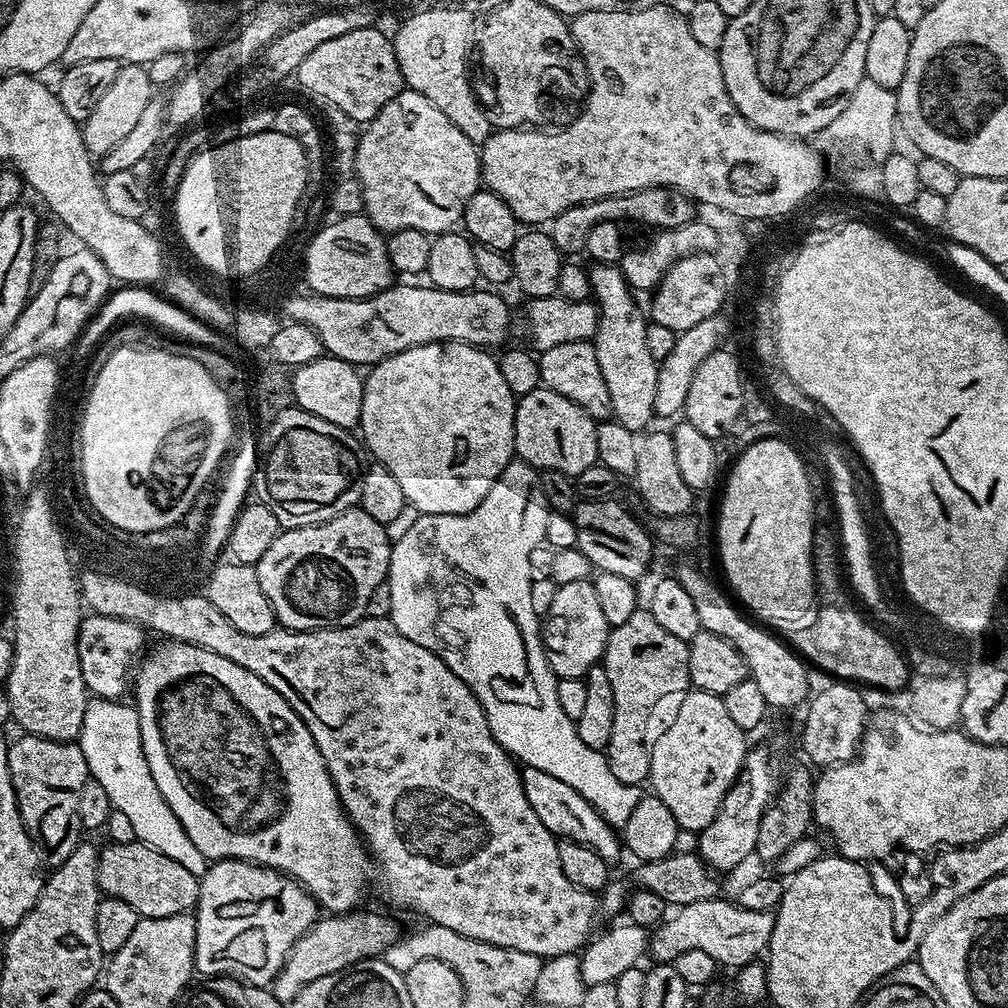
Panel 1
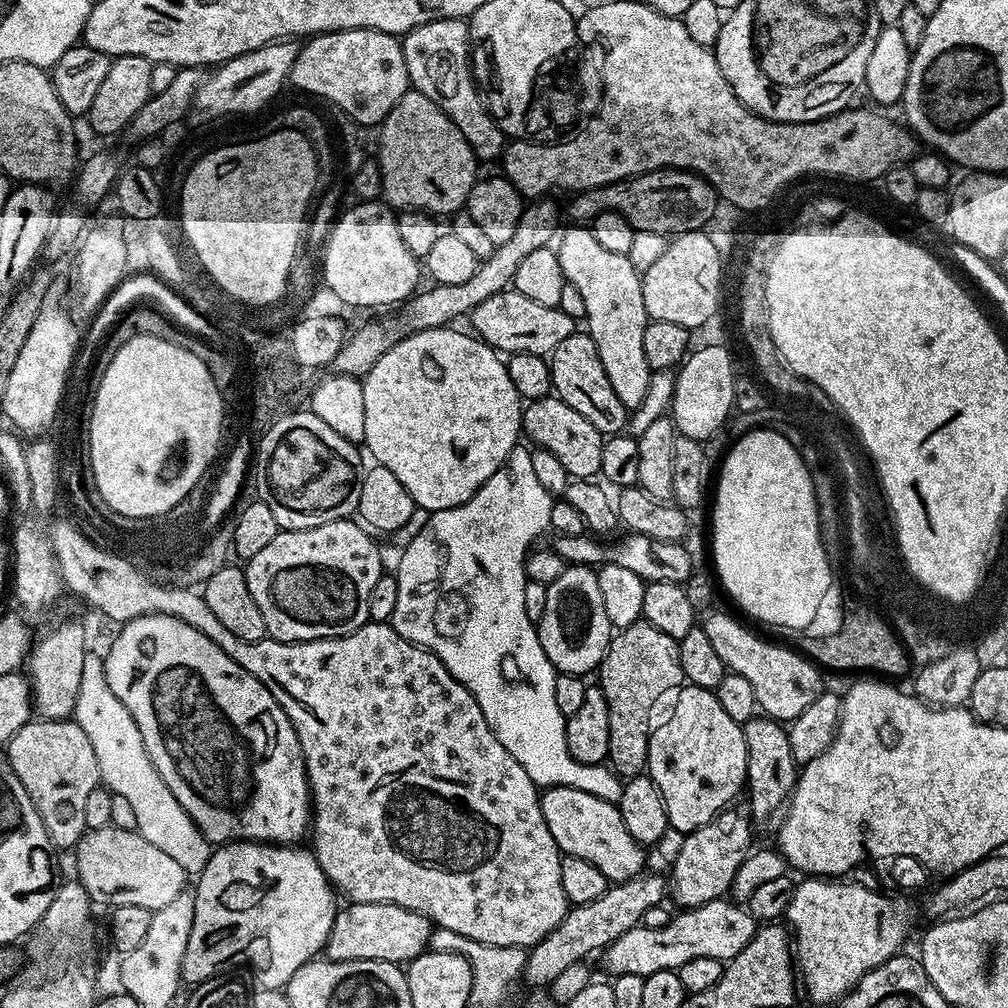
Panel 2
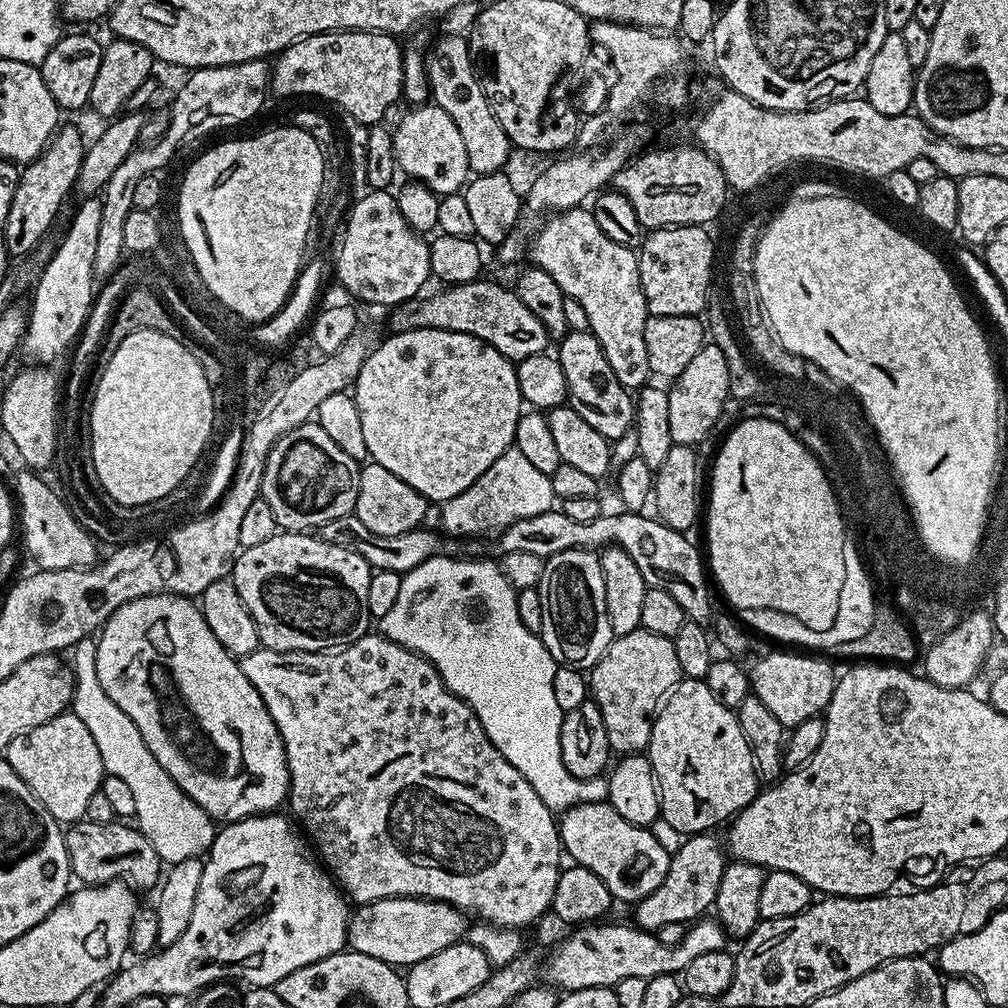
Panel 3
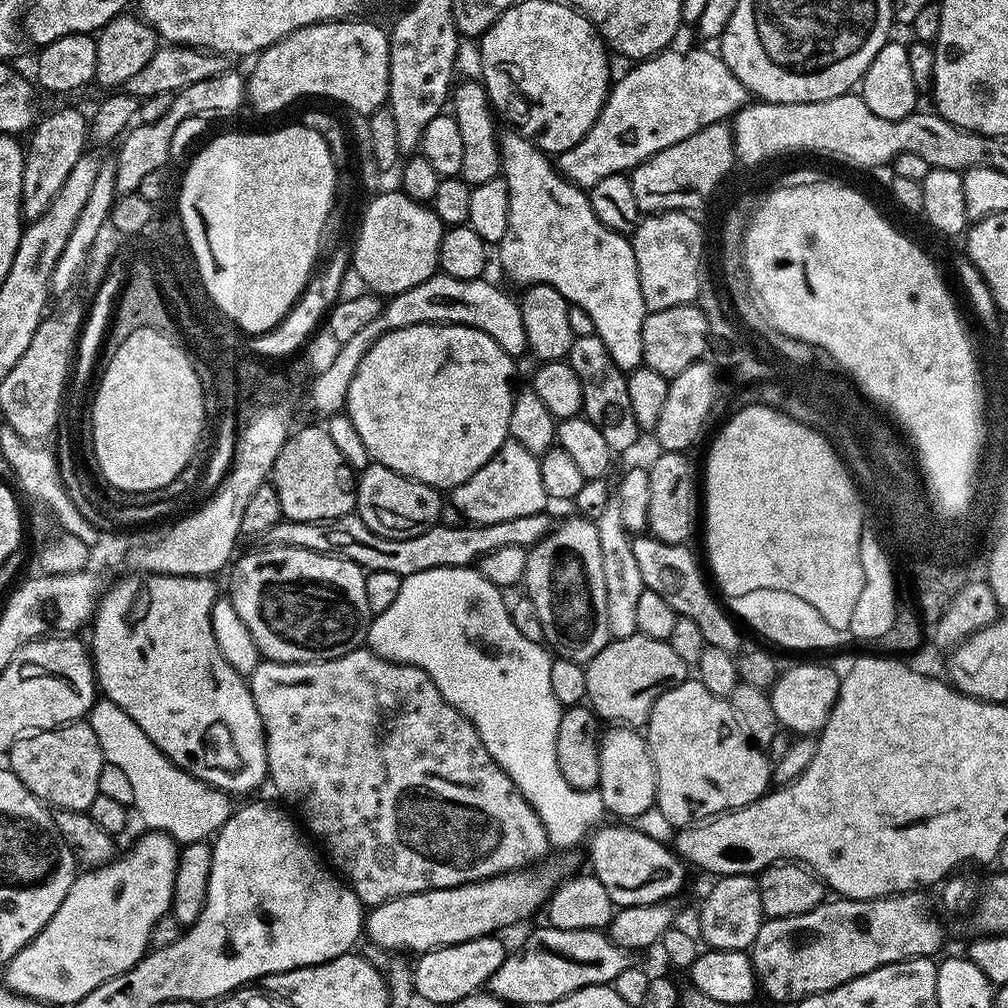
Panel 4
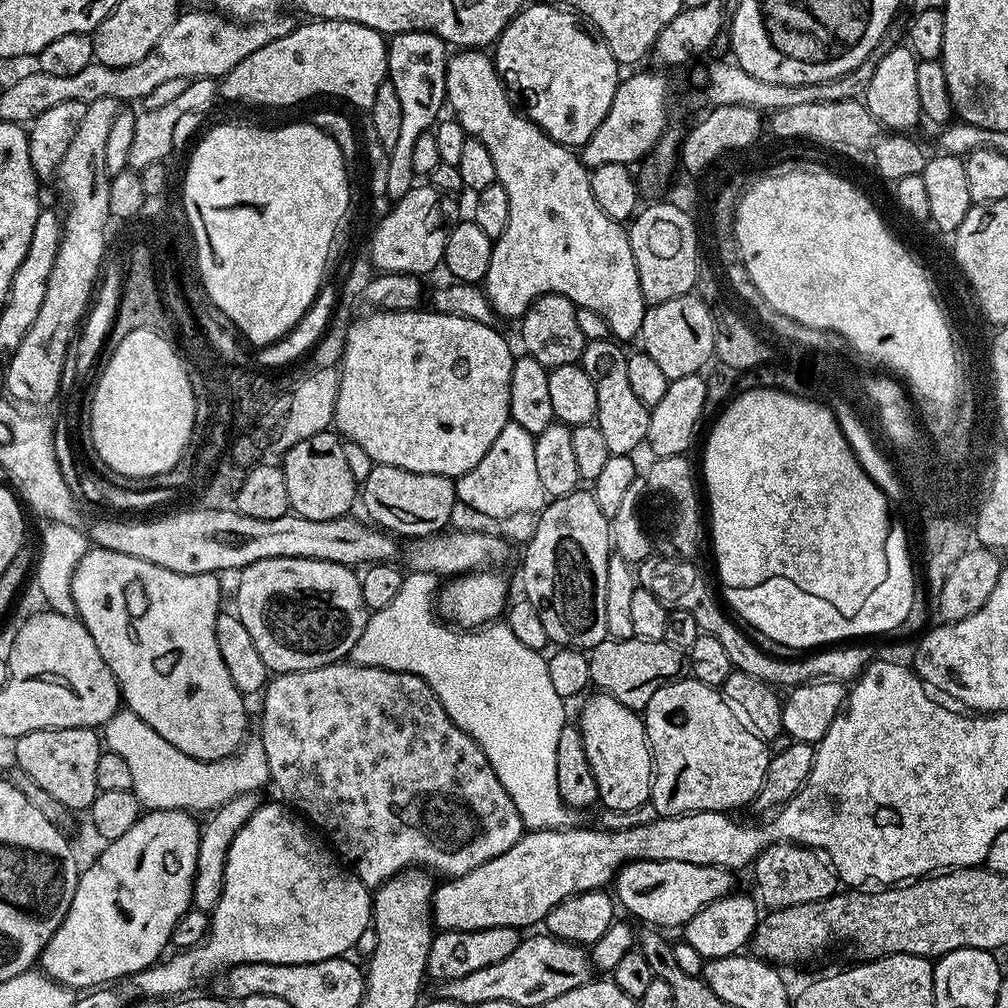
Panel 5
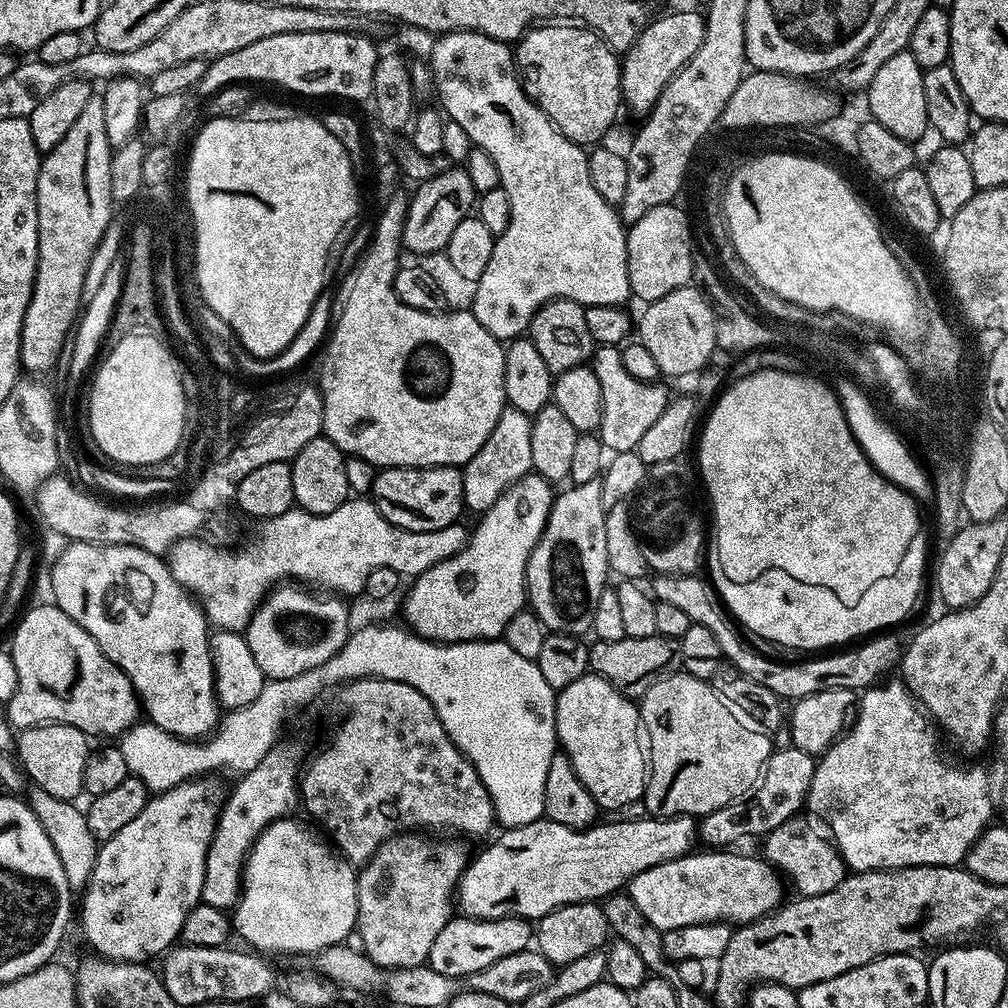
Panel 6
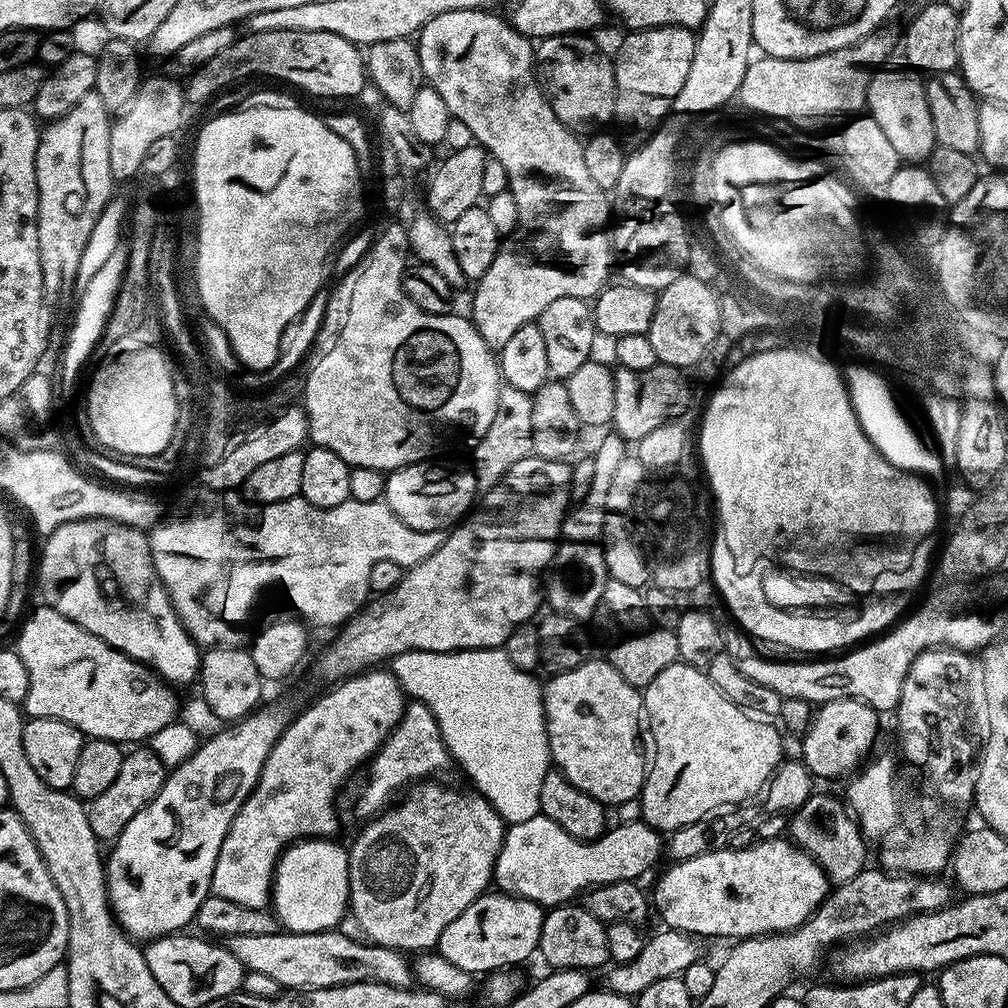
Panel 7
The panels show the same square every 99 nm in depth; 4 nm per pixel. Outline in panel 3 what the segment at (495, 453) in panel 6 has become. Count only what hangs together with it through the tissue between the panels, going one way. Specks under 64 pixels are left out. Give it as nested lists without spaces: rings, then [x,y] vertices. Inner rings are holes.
[[[513,446],[501,454],[498,462],[494,462],[494,466],[474,482],[474,486],[443,501],[440,524],[452,536],[484,536],[487,532],[499,534],[522,518],[553,511],[552,503],[552,477],[542,474],[542,470],[537,470],[522,455],[522,450]]]

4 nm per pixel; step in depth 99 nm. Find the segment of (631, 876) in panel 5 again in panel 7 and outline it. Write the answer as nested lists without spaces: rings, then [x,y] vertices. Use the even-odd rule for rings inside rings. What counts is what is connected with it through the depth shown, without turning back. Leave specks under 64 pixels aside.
[[[791,839],[761,840],[746,849],[723,847],[689,860],[677,860],[660,876],[650,900],[664,919],[663,927],[673,932],[686,932],[690,936],[732,936],[747,938],[783,934],[802,926],[814,915],[821,902],[828,897],[830,881],[810,854],[806,854]]]

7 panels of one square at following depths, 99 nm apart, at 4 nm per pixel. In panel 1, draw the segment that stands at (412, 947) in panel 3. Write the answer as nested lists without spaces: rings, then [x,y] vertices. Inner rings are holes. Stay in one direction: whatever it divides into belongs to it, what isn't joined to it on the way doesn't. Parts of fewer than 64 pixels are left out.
[[[353,910],[343,914],[325,915],[323,918],[317,919],[316,923],[303,936],[299,936],[296,939],[290,954],[286,958],[286,962],[280,968],[280,973],[278,973],[276,979],[270,985],[271,992],[277,999],[291,1002],[296,999],[300,991],[310,982],[314,982],[326,974],[341,972],[343,968],[351,968],[359,960],[370,960],[379,957],[387,948],[395,943],[398,939],[398,931],[396,932],[396,924],[390,917],[379,916],[376,912],[360,911]]]

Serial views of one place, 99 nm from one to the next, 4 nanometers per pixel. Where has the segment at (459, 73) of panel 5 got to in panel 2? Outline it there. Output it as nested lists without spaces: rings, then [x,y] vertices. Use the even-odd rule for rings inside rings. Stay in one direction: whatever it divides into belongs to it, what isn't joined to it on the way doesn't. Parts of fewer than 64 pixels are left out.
[[[568,226],[558,240],[558,262],[567,283],[578,286],[586,298],[586,331],[598,346],[598,358],[606,366],[606,378],[614,386],[614,394],[628,407],[636,408],[646,395],[646,386],[653,371],[646,362],[642,338],[650,322],[642,302],[641,273],[632,265],[631,255],[613,254],[595,240],[591,227]],[[588,324],[588,325],[587,325]]]

